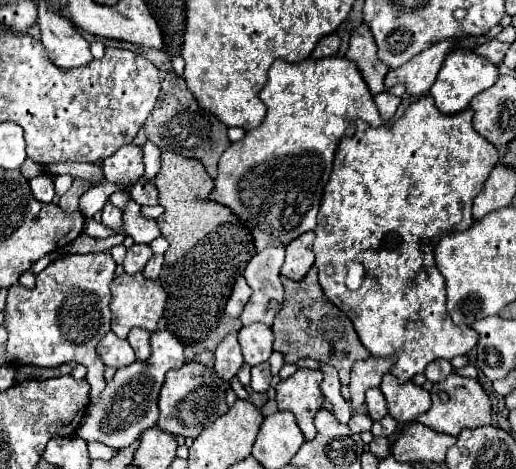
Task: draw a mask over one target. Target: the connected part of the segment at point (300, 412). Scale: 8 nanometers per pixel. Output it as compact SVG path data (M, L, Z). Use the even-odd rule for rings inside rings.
M297 369L295 375L283 379L275 387L279 409L291 411L297 417L297 425L305 439L313 439L317 433L313 417L323 405L323 393L319 389L321 379L323 373L319 369Z

